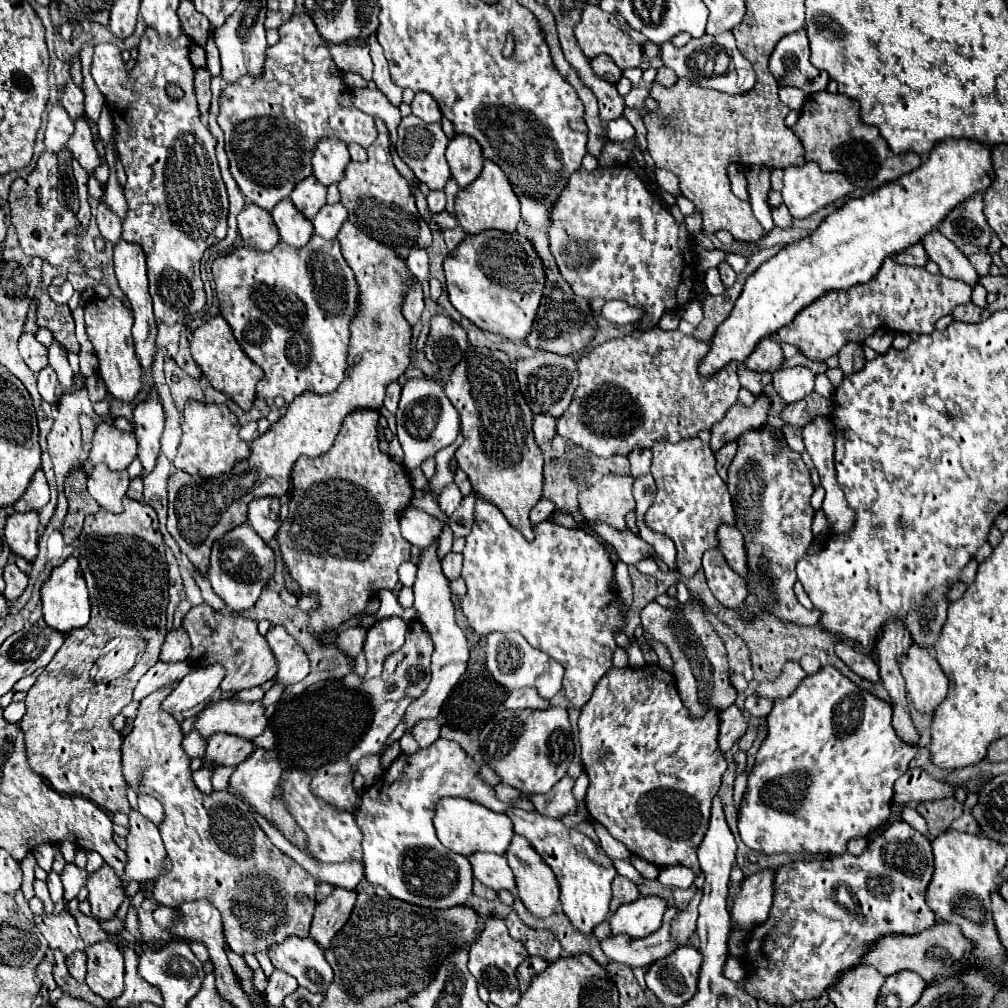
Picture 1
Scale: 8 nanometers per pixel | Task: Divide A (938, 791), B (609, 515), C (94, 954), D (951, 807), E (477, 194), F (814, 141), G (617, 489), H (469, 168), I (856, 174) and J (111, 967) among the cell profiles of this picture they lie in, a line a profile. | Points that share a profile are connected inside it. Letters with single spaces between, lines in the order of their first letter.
A
B G
C J
D
E
F I
H

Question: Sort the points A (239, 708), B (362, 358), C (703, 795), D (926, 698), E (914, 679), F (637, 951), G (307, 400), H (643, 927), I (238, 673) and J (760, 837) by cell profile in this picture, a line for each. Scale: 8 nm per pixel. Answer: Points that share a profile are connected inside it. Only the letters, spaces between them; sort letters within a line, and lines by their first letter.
A
B G
C
D E
F
H
I
J

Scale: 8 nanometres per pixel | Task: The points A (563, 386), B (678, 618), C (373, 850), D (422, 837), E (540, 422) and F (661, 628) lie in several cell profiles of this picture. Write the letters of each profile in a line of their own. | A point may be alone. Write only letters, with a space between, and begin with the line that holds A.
A
B F
C D
E

